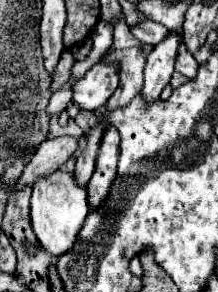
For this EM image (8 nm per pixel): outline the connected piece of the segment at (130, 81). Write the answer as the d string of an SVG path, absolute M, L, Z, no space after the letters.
M125 49L125 51L113 51L103 61L119 61L121 73L119 73L119 87L115 89L115 95L109 97L105 109L115 111L123 105L127 105L135 95L139 95L143 85L143 67L147 57L141 49Z

